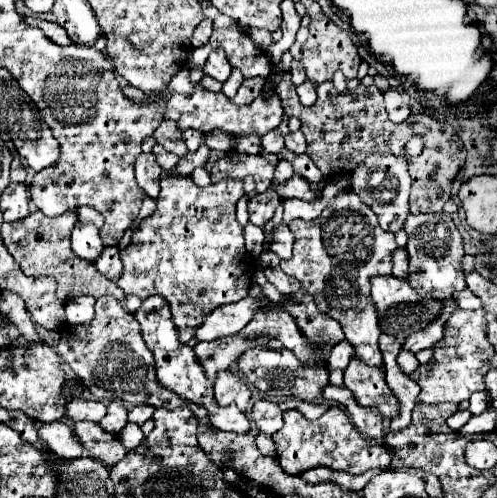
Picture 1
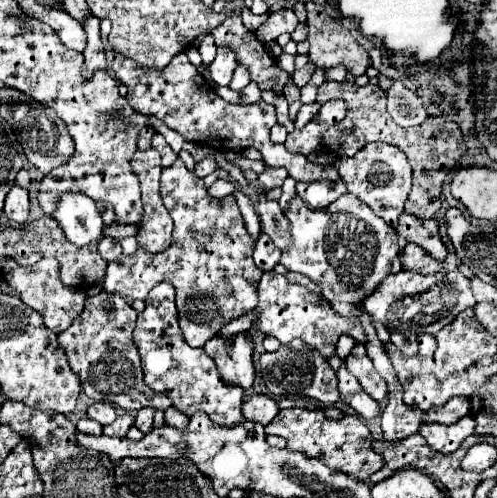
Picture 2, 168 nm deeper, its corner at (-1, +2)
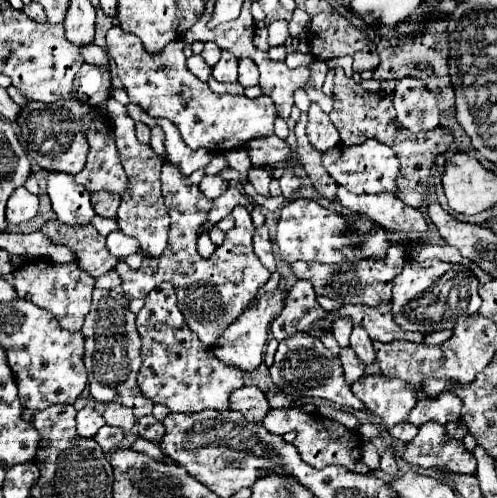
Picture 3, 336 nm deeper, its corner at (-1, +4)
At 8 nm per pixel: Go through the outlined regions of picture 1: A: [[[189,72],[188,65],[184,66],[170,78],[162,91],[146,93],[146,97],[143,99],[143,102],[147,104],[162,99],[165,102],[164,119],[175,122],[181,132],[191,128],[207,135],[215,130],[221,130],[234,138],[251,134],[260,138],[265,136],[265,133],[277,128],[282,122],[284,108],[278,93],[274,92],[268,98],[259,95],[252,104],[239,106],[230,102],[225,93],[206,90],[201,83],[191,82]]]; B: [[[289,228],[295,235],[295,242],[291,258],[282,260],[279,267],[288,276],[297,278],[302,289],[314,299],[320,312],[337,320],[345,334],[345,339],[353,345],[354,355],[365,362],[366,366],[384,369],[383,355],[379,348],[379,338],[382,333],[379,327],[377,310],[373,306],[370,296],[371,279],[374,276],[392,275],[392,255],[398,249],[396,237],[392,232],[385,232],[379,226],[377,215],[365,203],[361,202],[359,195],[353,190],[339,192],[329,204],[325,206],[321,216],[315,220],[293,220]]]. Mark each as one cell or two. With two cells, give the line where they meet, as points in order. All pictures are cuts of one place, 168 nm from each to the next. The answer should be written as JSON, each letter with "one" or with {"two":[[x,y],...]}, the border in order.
{"A":"one","B":"one"}

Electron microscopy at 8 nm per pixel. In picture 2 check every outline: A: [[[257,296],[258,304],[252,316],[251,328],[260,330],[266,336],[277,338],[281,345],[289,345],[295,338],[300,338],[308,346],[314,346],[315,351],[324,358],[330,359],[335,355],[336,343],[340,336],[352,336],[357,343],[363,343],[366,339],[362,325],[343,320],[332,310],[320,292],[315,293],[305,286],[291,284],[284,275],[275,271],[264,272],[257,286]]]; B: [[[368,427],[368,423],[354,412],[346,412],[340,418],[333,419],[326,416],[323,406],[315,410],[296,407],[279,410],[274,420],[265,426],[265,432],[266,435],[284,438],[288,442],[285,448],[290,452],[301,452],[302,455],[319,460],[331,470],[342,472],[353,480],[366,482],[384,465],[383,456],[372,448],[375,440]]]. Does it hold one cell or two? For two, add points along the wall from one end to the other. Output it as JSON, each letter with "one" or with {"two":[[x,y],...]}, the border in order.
{"A":"one","B":"one"}

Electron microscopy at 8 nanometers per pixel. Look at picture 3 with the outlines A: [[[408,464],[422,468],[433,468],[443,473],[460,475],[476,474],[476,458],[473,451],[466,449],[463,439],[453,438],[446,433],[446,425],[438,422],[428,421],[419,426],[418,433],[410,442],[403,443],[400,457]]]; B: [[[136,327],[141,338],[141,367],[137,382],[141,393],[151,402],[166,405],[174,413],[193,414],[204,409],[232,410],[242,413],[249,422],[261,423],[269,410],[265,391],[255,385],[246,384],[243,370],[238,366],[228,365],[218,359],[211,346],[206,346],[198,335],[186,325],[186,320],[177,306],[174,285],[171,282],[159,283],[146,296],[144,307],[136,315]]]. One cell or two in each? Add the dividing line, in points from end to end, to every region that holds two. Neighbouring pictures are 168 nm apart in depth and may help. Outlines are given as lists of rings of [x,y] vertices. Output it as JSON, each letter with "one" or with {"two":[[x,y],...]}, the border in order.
{"A":"one","B":{"two":[[245,384],[238,386],[229,395],[228,408]]}}

